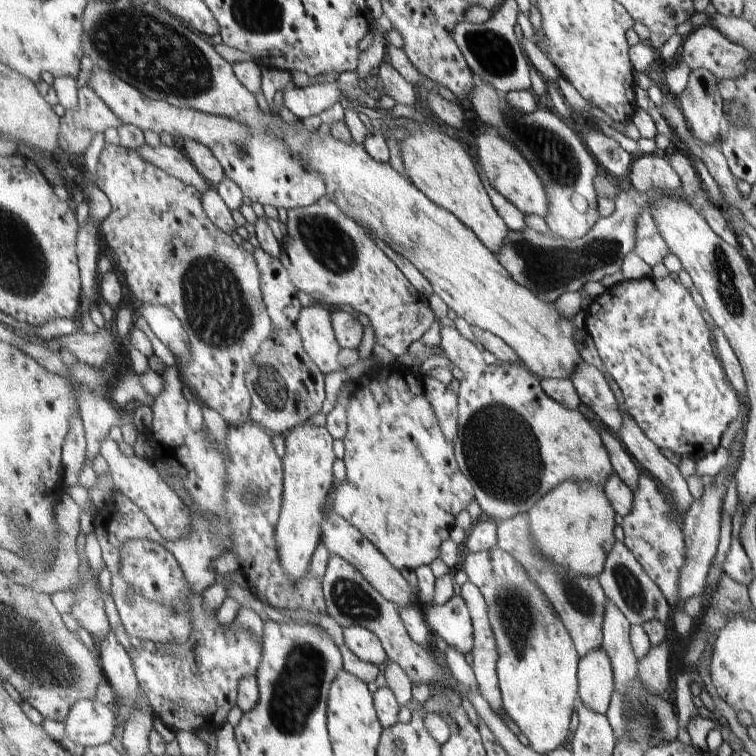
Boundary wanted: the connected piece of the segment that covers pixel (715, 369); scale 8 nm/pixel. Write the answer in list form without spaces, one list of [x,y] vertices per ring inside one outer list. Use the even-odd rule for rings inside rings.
[[[651,276],[632,281],[622,280],[608,289],[603,289],[601,294],[593,298],[591,303],[587,306],[587,310],[581,318],[581,322],[587,328],[606,370],[619,386],[626,407],[635,417],[638,425],[647,433],[647,436],[666,453],[673,452],[678,455],[687,454],[689,458],[693,458],[700,465],[711,465],[721,454],[719,447],[721,434],[725,434],[725,430],[729,428],[729,424],[743,412],[743,404],[745,401],[740,398],[736,386],[732,383],[732,380],[725,370],[724,362],[721,360],[714,346],[711,329],[701,309],[702,304],[700,299],[696,296],[696,293],[689,292],[683,284],[679,284],[679,281],[673,280],[671,276],[666,276],[665,278]]]

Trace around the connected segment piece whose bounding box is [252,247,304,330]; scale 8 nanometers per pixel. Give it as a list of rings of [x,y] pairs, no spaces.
[[[255,247],[252,254],[257,257],[261,270],[263,302],[274,327],[276,330],[297,327],[296,322],[304,307],[299,298],[301,290],[290,277],[288,268],[281,262],[280,257],[272,257],[261,247]]]

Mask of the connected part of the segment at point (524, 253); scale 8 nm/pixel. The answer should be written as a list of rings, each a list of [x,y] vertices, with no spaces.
[[[629,188],[626,192],[619,192],[616,199],[616,210],[609,217],[600,217],[596,225],[581,238],[567,240],[557,233],[533,234],[534,227],[522,231],[510,230],[506,236],[504,245],[498,250],[497,258],[508,270],[516,281],[521,281],[528,289],[531,289],[543,302],[555,303],[565,293],[580,291],[589,281],[601,282],[603,276],[622,272],[624,258],[634,252],[636,245],[636,220],[641,209],[649,208],[649,192],[642,193],[637,189]]]

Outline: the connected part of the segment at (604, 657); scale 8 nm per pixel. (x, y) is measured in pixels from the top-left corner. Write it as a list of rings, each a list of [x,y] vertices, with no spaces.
[[[601,647],[580,657],[580,700],[597,712],[606,714],[616,688],[616,674],[609,653]]]

